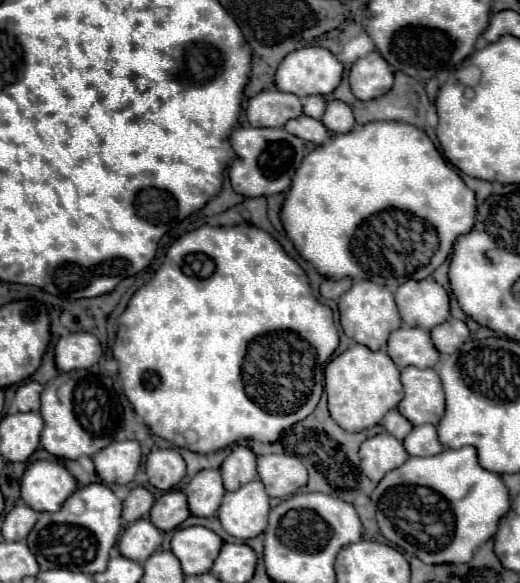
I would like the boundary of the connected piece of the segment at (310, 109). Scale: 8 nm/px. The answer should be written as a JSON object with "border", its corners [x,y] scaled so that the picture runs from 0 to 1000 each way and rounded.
{"border":[[[596,163],[596,166],[585,166],[581,170],[581,180],[585,180],[585,197],[592,201],[604,201],[604,204],[615,204],[623,187],[627,187],[627,173],[619,163]]]}

